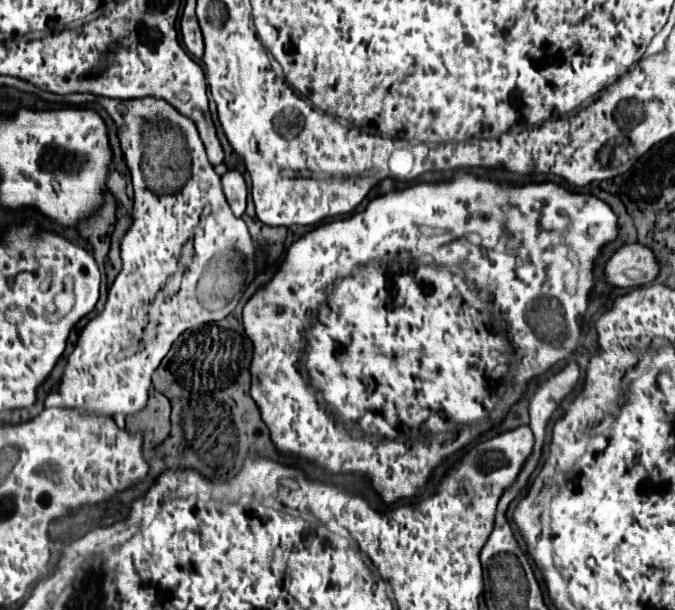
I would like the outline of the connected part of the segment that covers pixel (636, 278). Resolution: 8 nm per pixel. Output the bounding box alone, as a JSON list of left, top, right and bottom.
[604,244,658,288]

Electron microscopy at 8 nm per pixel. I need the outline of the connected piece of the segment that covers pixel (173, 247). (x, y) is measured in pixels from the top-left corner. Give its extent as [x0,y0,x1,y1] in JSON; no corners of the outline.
[54,96,254,418]

